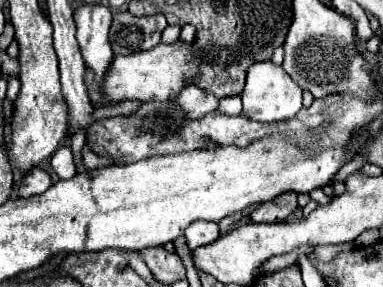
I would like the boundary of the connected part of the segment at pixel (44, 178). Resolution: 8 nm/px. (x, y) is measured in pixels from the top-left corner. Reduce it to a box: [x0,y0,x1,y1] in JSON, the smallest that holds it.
[18,168,52,198]

